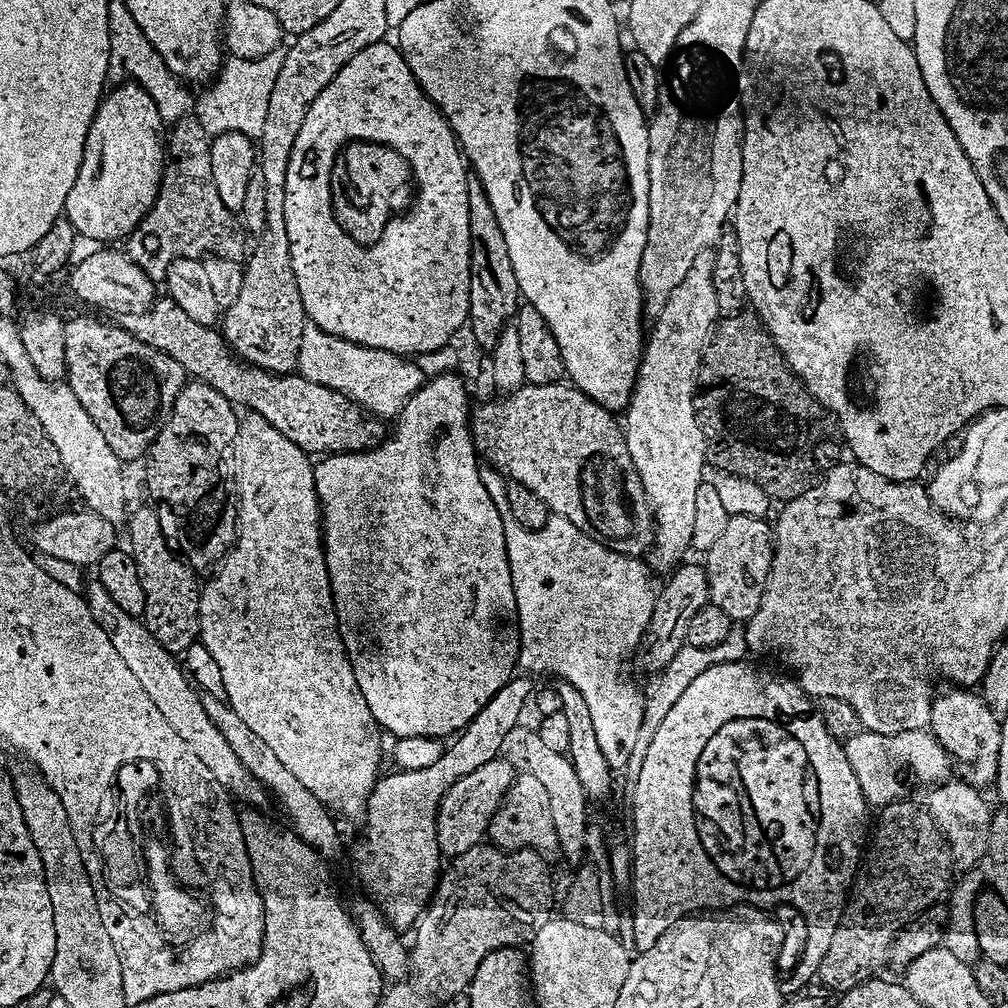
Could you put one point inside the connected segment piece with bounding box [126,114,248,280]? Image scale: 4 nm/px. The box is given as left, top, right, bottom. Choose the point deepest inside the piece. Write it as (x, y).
(188, 218)

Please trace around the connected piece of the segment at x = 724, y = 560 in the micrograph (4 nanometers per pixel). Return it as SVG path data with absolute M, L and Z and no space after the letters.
M729 516L722 538L706 553L708 599L718 610L726 610L733 622L747 622L762 602L764 584L772 565L773 533L767 519L758 516Z

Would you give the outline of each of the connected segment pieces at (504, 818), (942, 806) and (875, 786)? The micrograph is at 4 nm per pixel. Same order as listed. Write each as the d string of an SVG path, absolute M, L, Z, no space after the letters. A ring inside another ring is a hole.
M531 772L515 777L510 790L502 798L500 805L488 823L487 839L501 850L529 848L538 853L545 861L552 862L560 852L558 834L554 830L554 821L550 819L550 798L542 782Z
M963 778L945 779L929 787L922 799L923 807L932 818L941 841L946 845L946 856L953 865L972 868L985 855L988 834L992 826L993 813L988 812L988 804L983 800L981 789L967 784ZM980 856L980 857L979 857ZM956 863L956 864L955 864Z
M919 728L918 730L906 730L899 732L893 736L882 734L879 730L862 730L858 734L854 734L854 738L843 741L844 757L846 762L850 764L850 770L854 770L854 778L858 780L858 786L862 790L864 799L869 805L883 806L893 803L905 795L904 784L900 779L912 771L918 779L924 783L924 786L932 786L937 782L943 781L949 775L948 764L950 765L950 757L931 731Z

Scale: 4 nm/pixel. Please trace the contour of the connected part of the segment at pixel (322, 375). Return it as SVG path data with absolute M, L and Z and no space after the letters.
M315 326L305 327L304 337L302 338L302 346L300 347L300 362L298 365L299 375L305 376L310 382L318 382L322 386L330 386L330 390L338 390L342 394L346 394L351 400L356 401L364 410L378 418L395 418L399 416L400 411L406 406L406 402L410 399L424 384L426 377L422 374L422 370L418 370L415 359L409 358L407 355L398 352L387 352L381 348L367 348L364 344L355 344L350 340L343 340L341 336L332 336L328 332L321 332Z

